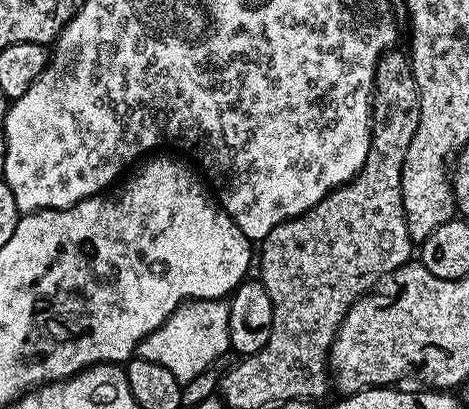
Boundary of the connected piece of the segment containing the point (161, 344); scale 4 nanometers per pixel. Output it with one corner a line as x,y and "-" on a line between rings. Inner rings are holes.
206,299
205,301
185,301
175,309
146,339
142,339
138,355
150,359
150,363
162,363
181,383
194,379
198,371
206,371
220,357
229,352
228,332
230,331
230,311
228,301

